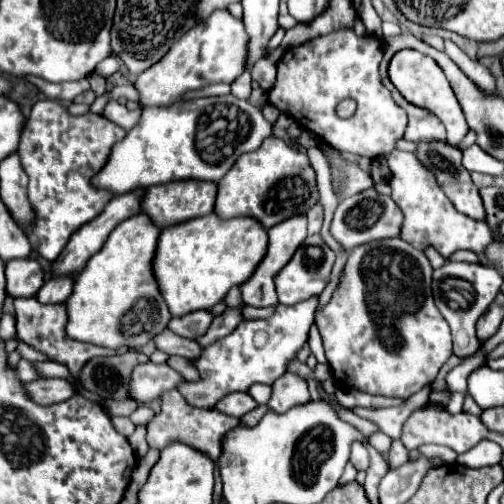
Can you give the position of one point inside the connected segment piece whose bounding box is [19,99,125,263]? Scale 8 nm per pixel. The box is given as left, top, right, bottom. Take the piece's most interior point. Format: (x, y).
(62, 153)

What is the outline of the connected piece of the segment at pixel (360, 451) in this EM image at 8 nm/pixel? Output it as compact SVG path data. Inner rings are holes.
M355 443L353 445L353 451L351 451L351 463L357 471L367 471L369 467L369 453L365 449L365 445L361 443Z

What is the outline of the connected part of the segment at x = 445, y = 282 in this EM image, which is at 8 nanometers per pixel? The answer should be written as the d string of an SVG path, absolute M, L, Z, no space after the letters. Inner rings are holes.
M447 261L441 269L433 273L433 297L435 305L447 319L451 333L453 333L453 353L461 359L471 357L481 347L477 337L475 337L475 323L477 319L487 311L487 307L493 303L495 295L499 293L503 285L501 275L495 269L483 267L483 265L473 265L473 263L457 263L457 261ZM455 337L463 337L457 339Z

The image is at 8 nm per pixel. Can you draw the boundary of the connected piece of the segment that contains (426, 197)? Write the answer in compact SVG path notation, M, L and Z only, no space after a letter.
M395 149L387 157L387 161L389 161L389 169L391 169L391 179L389 179L389 185L393 189L391 197L405 215L403 229L401 229L403 241L415 245L415 249L419 249L419 251L433 247L445 259L449 259L459 249L467 249L479 257L479 263L495 267L493 261L487 257L487 247L489 247L489 243L493 243L493 233L485 221L475 221L475 219L459 213L453 207L453 203L449 201L449 197L439 189L435 175L413 153Z

